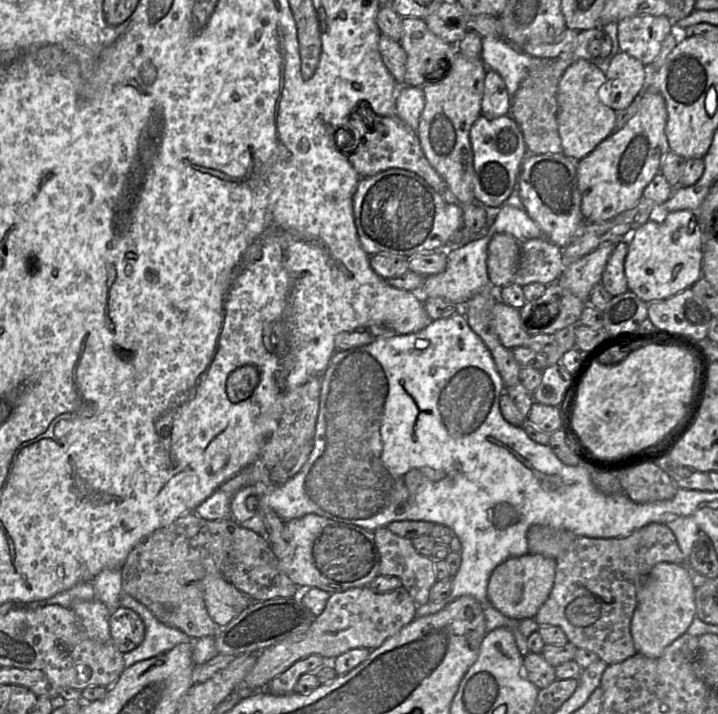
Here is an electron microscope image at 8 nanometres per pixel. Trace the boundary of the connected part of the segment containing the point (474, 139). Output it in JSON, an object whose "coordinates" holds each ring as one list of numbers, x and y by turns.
{"coordinates":[[481,114,469,132,473,152,473,193,477,203,486,208,499,208,510,196,523,160,528,155,521,129,511,115,489,119]]}

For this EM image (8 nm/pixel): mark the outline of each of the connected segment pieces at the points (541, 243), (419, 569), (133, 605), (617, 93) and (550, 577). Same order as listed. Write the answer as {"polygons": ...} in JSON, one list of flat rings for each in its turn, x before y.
{"polygons":[[[545,237,520,244,520,259,514,283,523,287,534,282,548,286,557,282,563,266,562,248]],[[387,527,378,528,373,533,380,553,379,575,395,576,400,579,418,606,429,603,430,590,437,582,434,560,420,554,414,548,412,540,394,534]],[[122,593,119,603,122,607,135,611,145,625,142,643,134,650,123,654,125,669,164,654,178,644,195,640,183,631,161,623,146,606,126,593]],[[619,51,604,67,605,83,598,91,601,101,614,111,627,108,644,87,645,65]],[[528,553,512,557,492,572,487,597,491,605,503,615,516,620,534,618,546,602,554,585,556,560,540,554]]]}

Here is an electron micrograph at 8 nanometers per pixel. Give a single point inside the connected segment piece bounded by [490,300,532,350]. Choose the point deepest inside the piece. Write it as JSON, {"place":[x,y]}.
{"place":[505,320]}

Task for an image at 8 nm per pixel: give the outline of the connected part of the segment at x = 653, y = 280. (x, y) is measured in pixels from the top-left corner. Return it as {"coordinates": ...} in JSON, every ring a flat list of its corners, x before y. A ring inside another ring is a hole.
{"coordinates":[[657,205,650,218,637,228,627,239,628,251,624,260,624,272,628,290,635,293,645,303,668,299,691,286,702,277,702,244,698,209,678,210,663,216,656,216]]}

